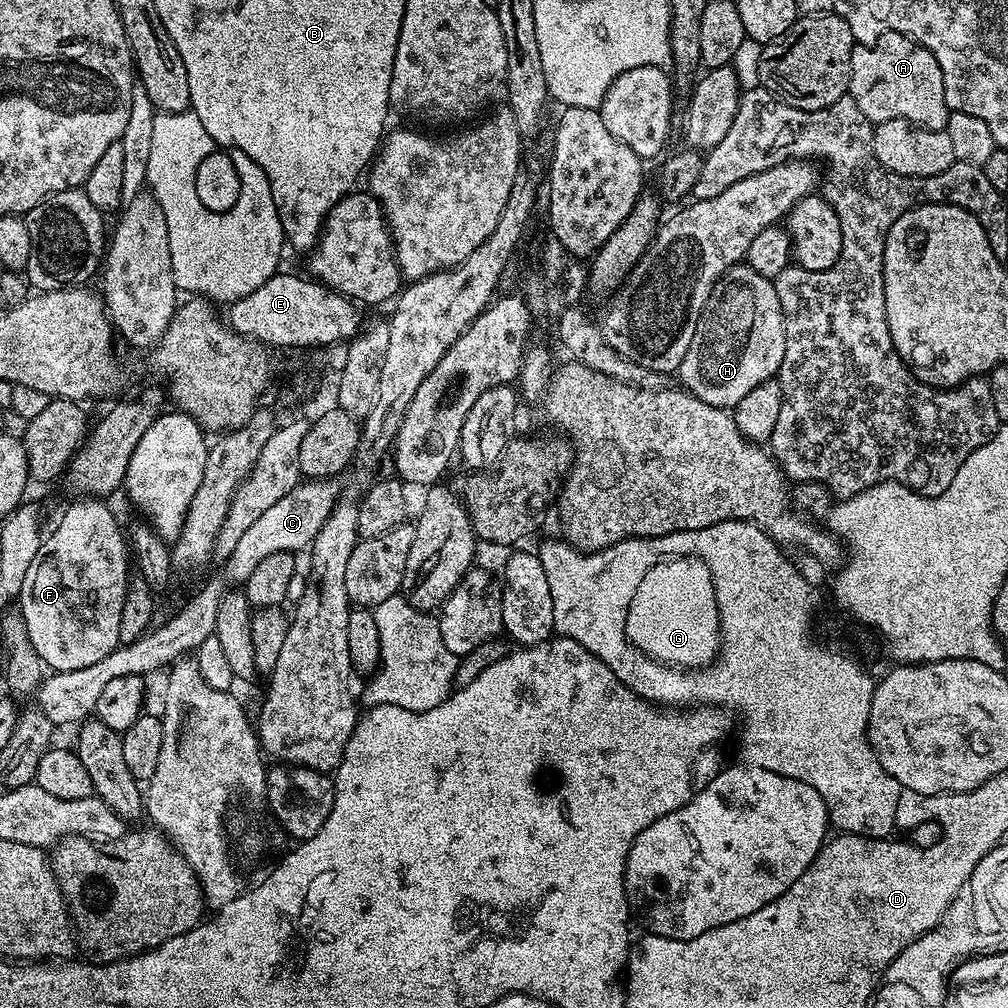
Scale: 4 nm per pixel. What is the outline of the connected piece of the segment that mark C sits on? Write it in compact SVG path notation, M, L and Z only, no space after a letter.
M337 479L306 480L275 502L271 508L243 533L231 556L223 561L222 576L212 577L170 620L144 633L132 643L116 648L99 662L78 670L51 673L41 681L36 691L37 707L46 714L55 727L77 725L95 713L97 700L104 687L113 678L148 676L158 668L165 668L215 635L219 603L228 591L228 582L243 584L254 569L270 554L309 549L314 538L326 522L326 518L339 503L341 494Z

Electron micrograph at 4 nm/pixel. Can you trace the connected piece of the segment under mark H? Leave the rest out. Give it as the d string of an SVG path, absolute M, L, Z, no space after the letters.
M741 262L727 268L710 290L678 377L684 383L681 385L702 402L731 410L754 386L779 373L785 350L784 315L775 283Z

